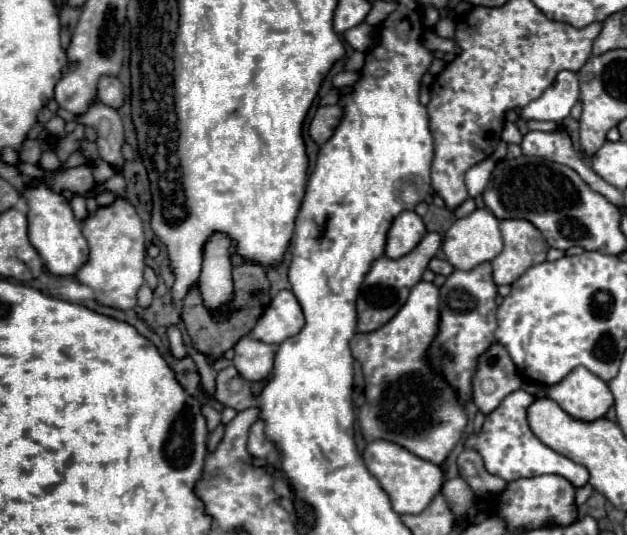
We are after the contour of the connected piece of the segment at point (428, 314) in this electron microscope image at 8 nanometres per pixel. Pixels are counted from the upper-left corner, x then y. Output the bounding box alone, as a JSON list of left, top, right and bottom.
[350,281,468,465]

